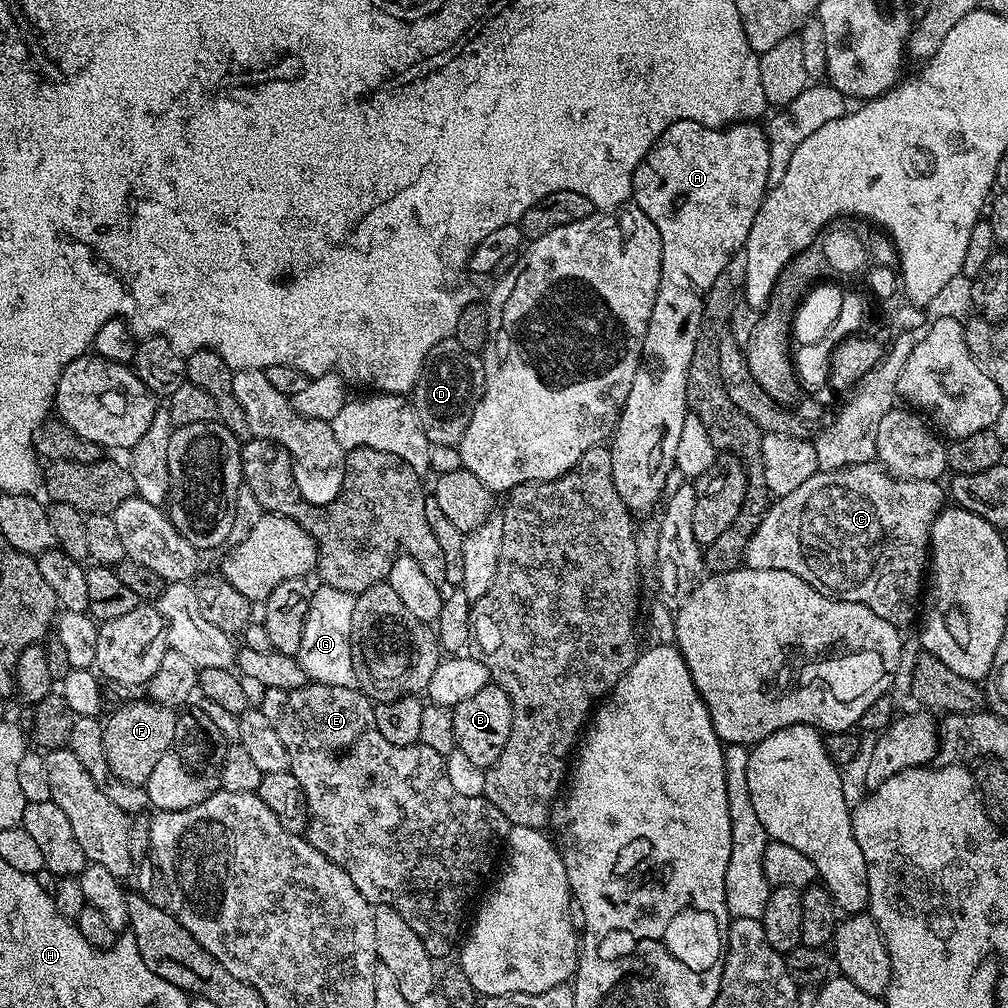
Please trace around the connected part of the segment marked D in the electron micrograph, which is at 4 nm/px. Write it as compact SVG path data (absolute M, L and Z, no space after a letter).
M454 338L436 343L426 358L424 369L421 370L418 382L410 396L410 403L416 409L416 417L426 434L429 445L435 447L459 445L460 440L466 434L466 426L470 426L470 418L474 414L483 393L483 359L477 353L458 346L458 342Z

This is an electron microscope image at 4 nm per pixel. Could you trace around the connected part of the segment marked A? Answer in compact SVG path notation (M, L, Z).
M683 120L674 122L674 126L667 128L662 135L656 139L654 147L644 156L643 162L634 170L632 179L632 200L635 207L641 208L658 226L658 234L662 238L662 274L660 275L660 285L658 294L654 298L654 310L650 314L650 326L646 330L644 339L644 354L640 357L640 365L634 374L634 382L630 390L630 398L626 398L623 410L620 411L620 420L616 423L616 431L610 437L610 451L612 453L612 469L614 470L614 486L626 502L629 510L648 507L658 496L662 494L667 484L667 475L675 469L676 451L678 450L678 438L682 438L682 422L690 415L688 406L688 371L690 370L690 358L694 358L694 342L698 342L698 330L702 322L702 310L704 309L704 299L714 286L714 278L726 270L729 260L743 249L746 238L750 234L750 226L754 226L754 218L764 201L764 194L768 191L767 171L770 167L770 150L765 136L765 129L756 122L737 122L729 124L723 128L704 128L698 122Z

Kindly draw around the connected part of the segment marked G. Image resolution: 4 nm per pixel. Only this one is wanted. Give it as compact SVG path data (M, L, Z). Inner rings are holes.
M321 583L312 588L312 601L302 630L299 661L309 681L326 686L357 687L356 671L352 661L352 623L356 596L344 590L334 590Z

